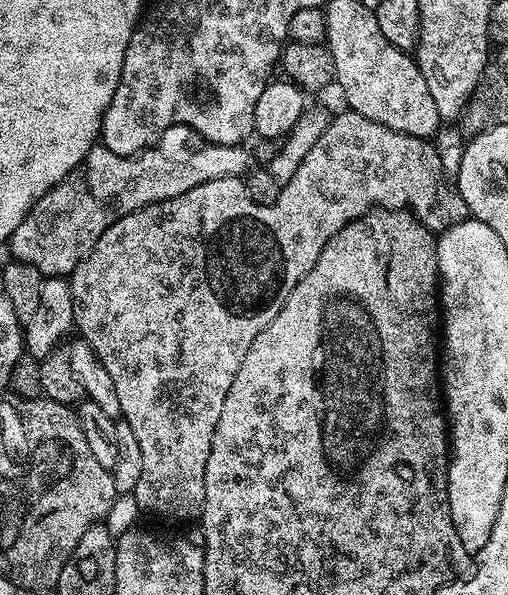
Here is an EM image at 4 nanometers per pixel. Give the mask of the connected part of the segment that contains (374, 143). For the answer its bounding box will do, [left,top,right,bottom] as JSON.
[68,111,468,521]

